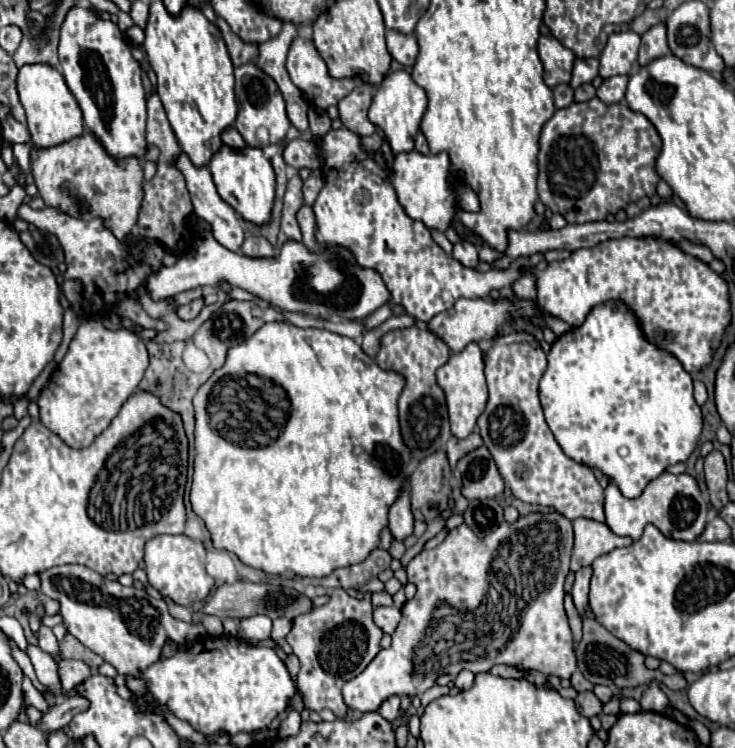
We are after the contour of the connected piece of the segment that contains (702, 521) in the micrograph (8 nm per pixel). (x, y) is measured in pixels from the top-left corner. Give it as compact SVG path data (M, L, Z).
M664 473L648 483L648 487L642 491L640 497L628 499L620 493L616 483L610 483L604 489L606 501L604 501L604 511L606 511L606 525L616 533L616 535L628 535L632 539L638 539L642 535L642 529L646 523L654 523L666 537L682 539L682 541L696 541L698 535L706 527L706 499L702 497L702 491L698 487L698 481L690 473Z

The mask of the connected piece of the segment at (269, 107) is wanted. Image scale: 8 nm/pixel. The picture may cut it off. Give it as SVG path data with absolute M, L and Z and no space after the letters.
M254 63L236 67L234 77L236 77L234 91L236 91L236 101L238 101L238 115L234 119L236 131L244 137L248 145L254 145L254 147L262 148L268 144L282 143L292 123L288 121L284 97L278 85L274 83L274 79L268 77L264 71L260 71Z

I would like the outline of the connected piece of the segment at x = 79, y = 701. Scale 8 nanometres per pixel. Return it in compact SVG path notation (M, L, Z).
M68 697L68 699L62 699L58 701L56 707L50 707L50 713L46 717L42 717L40 721L40 727L42 731L56 731L56 729L62 729L70 723L70 719L80 713L80 711L86 711L88 709L88 699L84 697Z

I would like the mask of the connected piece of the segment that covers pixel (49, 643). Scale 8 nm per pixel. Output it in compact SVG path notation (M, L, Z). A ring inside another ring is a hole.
M40 625L40 631L38 631L38 645L40 645L46 653L50 653L56 661L60 661L60 655L58 655L58 641L56 641L56 637L54 637L54 633L52 633L50 627Z

